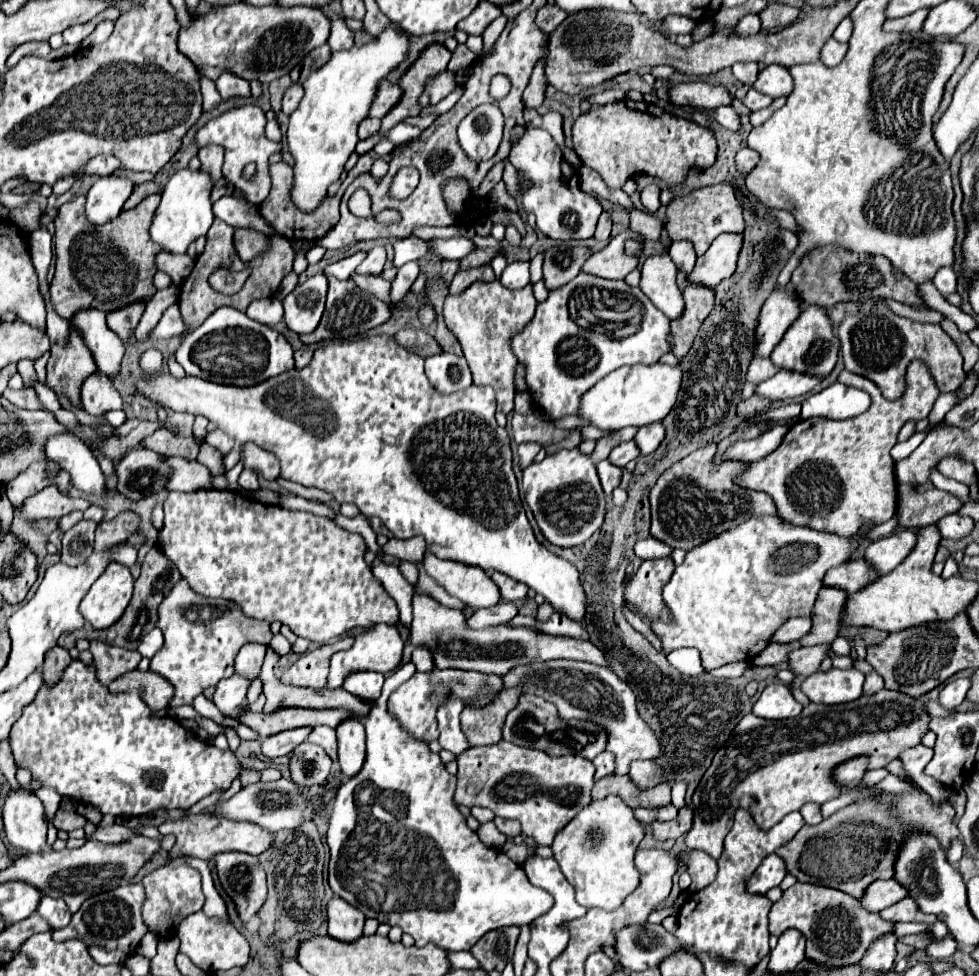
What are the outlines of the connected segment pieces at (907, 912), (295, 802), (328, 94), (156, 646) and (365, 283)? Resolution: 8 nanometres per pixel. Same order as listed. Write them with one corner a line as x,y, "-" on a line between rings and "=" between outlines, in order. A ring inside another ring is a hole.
904,898
898,904
892,904
878,912
884,920
900,920
900,922
922,922
922,924
934,924
936,916
924,914
912,898
=
280,778
276,782
254,782
254,784
242,786
230,800
220,802
214,808
212,816
216,814
216,816
230,818
230,820
248,820
248,822
258,824
260,828
276,832
282,828
298,828
306,816
312,816
312,810
316,812
316,808
312,806
312,800
306,800
298,792
292,780
=
386,28
376,42
354,46
352,50
332,52
332,58
302,84
306,94
292,112
288,124
288,152
294,158
294,184
290,200
302,212
316,210
328,196
328,186
336,182
344,170
348,156
358,144
358,124
368,116
376,88
386,74
396,68
408,52
408,36
=
154,628
152,632
148,632
148,634
142,638
142,642
140,642
140,646
138,646
138,652
140,652
142,656
146,656
146,658
152,658
152,656
162,648
162,644
164,644
162,632
160,632
158,628
=
352,274
352,280
364,290
364,292
372,292
378,300
384,300
390,308
392,304
392,296
390,296
390,282
384,280
382,276
358,276

